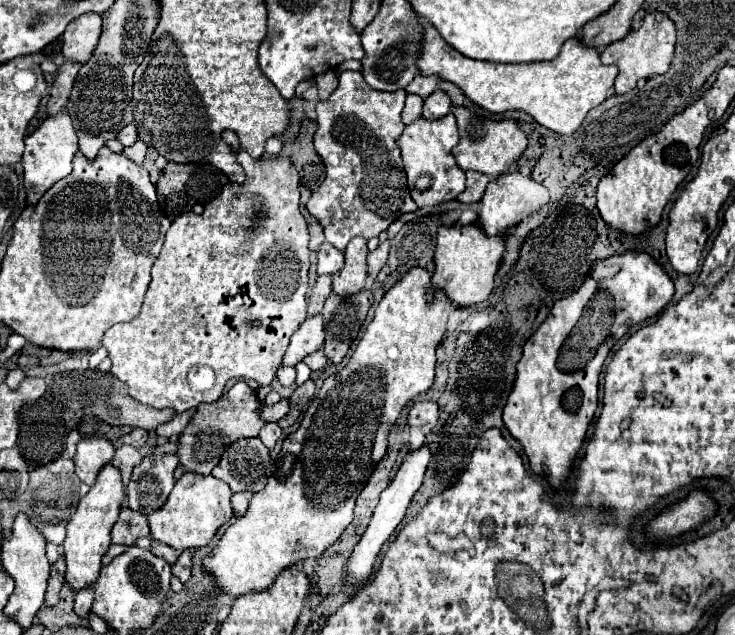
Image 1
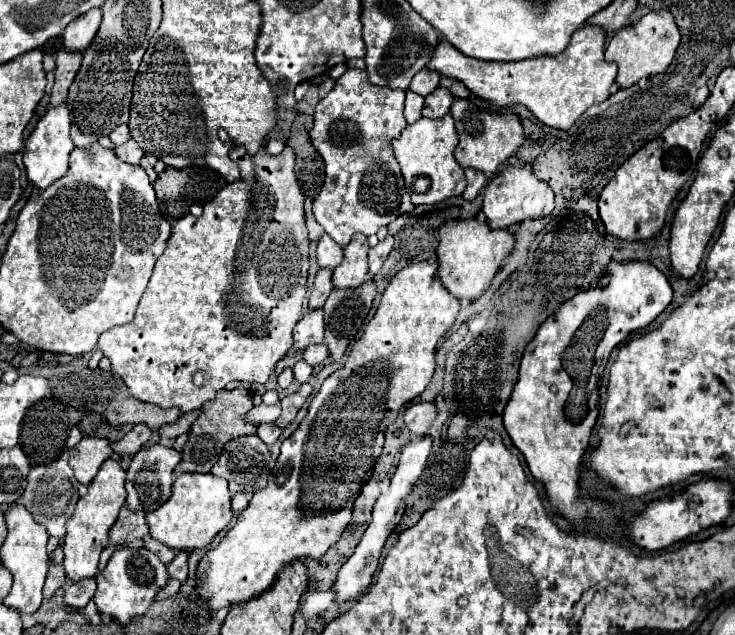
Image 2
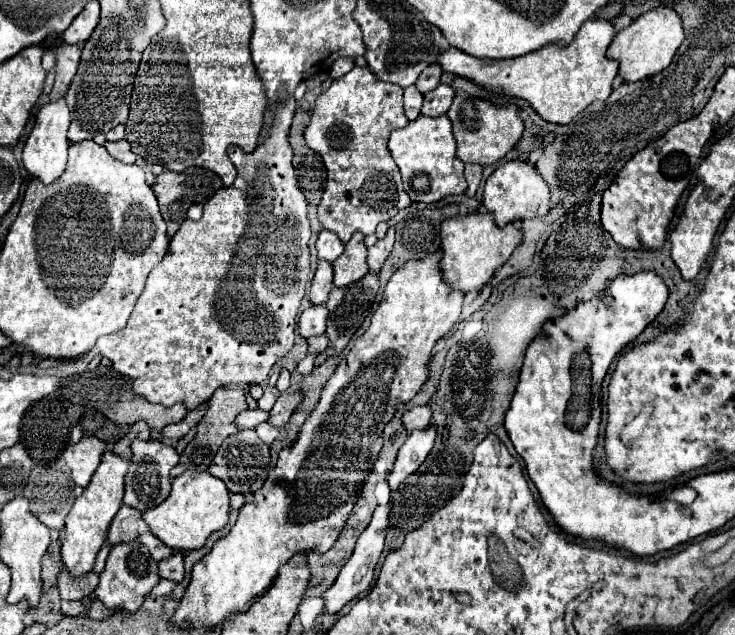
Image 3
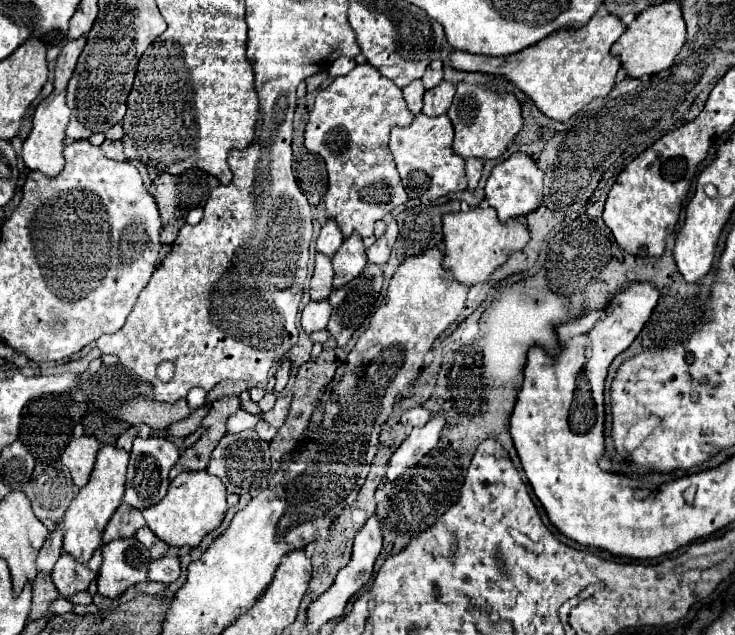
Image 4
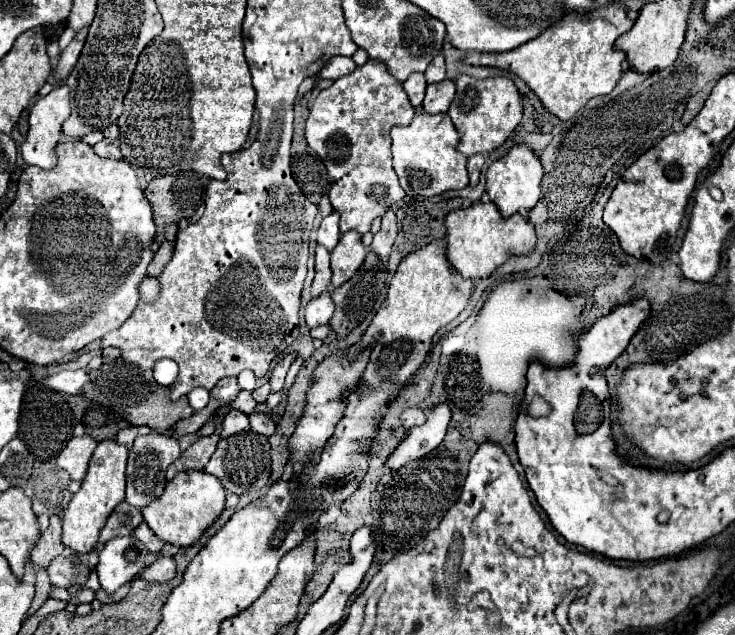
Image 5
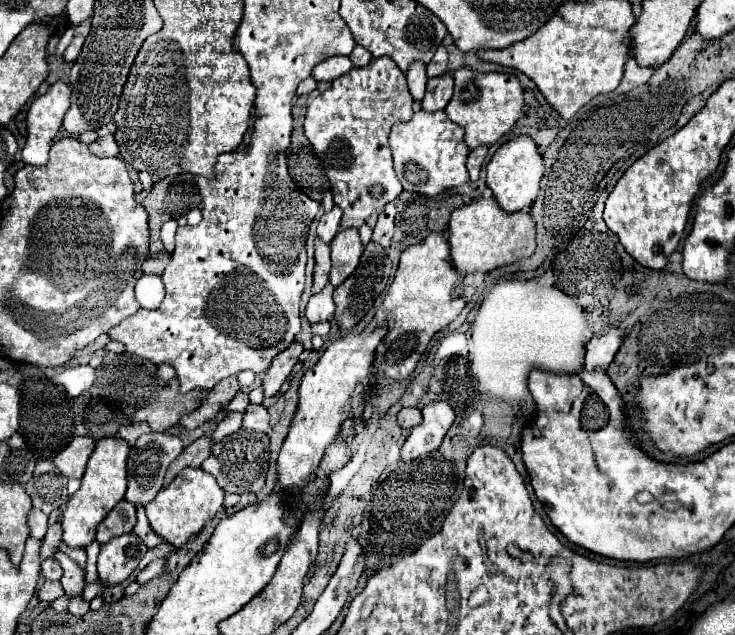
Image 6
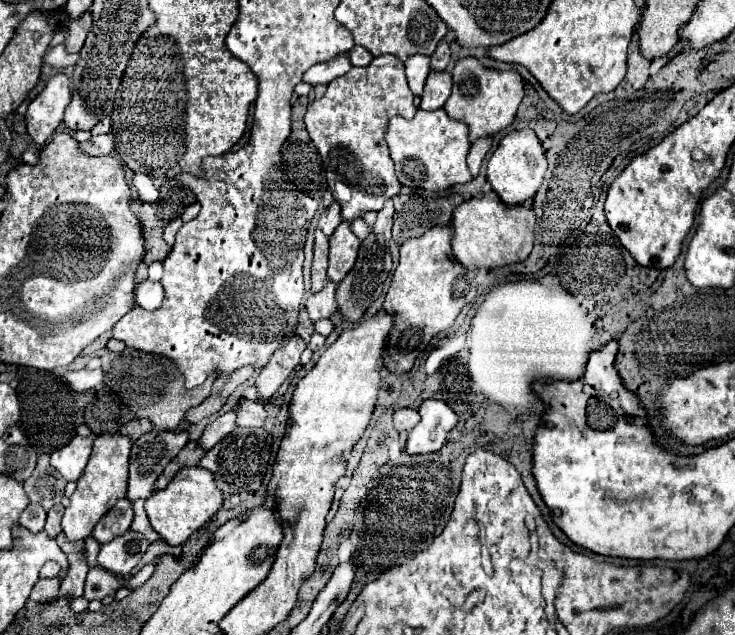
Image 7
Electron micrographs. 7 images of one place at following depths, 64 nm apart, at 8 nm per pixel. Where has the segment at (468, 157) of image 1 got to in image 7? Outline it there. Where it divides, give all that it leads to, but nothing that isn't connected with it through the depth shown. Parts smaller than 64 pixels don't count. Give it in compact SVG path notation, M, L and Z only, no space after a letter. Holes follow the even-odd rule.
M464 58L456 62L452 78L454 78L452 96L444 104L444 110L448 112L450 118L460 120L468 126L470 142L476 142L478 138L484 136L494 136L514 122L516 110L524 98L524 84L516 70L508 72L486 70L476 58Z

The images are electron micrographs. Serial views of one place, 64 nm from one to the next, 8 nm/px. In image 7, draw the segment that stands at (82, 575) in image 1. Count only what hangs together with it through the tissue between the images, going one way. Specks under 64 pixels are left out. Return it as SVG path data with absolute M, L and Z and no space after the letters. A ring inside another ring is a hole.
M100 434L94 438L94 448L90 462L86 464L84 474L78 480L76 492L70 496L70 504L62 516L62 530L70 542L86 540L92 536L98 520L120 500L126 496L128 488L128 460L130 460L132 440L122 434Z

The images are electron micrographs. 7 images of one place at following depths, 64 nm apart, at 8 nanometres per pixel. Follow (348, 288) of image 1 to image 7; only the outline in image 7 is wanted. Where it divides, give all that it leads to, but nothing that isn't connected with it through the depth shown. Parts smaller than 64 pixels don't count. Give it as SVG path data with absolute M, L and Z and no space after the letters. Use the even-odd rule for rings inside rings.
M340 224L336 232L330 236L330 266L328 266L328 278L332 282L340 282L354 266L358 258L360 240L350 230L350 224Z

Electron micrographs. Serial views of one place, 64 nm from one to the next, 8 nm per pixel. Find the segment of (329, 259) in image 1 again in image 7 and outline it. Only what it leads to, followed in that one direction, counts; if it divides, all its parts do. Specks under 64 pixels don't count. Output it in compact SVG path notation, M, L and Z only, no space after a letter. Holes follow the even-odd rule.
M334 202L330 208L326 208L320 216L320 222L318 222L318 228L326 234L326 236L332 236L334 230L338 228L338 224L342 222L342 216L340 216L340 206Z

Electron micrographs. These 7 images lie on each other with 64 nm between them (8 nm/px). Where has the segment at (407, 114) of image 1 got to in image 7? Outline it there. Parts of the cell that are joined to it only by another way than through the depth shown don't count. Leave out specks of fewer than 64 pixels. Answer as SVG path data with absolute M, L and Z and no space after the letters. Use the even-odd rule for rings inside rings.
M410 56L410 60L406 60L406 78L414 96L422 96L422 88L428 74L430 74L428 56Z

